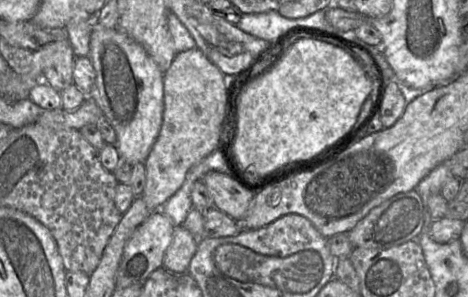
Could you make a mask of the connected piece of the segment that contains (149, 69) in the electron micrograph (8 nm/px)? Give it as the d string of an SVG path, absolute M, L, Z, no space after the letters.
M97 16L94 17L94 26L90 36L90 59L92 65L96 72L96 85L95 90L93 91L94 97L96 98L97 104L101 108L105 118L108 120L110 125L114 128L116 133L116 144L114 145L122 159L122 162L127 162L130 165L136 163L145 162L161 129L162 119L163 119L163 110L164 110L164 84L163 76L164 73L161 72L156 62L149 56L146 50L135 40L129 37L126 33L121 31L119 28L108 29L101 26L97 21Z

